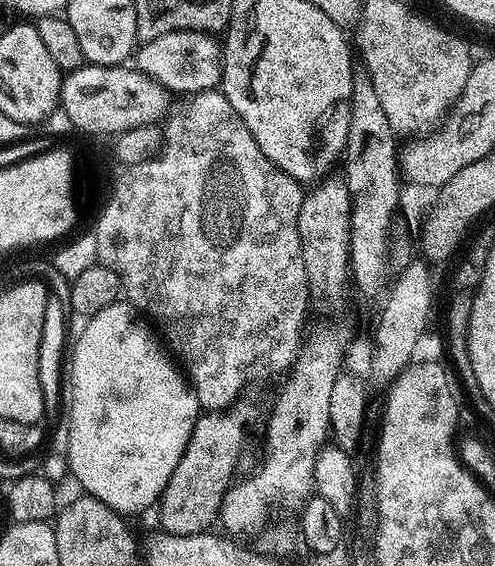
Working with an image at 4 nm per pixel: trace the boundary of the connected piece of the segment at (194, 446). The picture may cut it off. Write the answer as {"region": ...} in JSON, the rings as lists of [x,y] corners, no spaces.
{"region":[[[240,397],[221,411],[204,411],[196,420],[190,441],[182,453],[182,461],[170,473],[170,481],[158,500],[159,530],[165,535],[190,537],[203,535],[211,523],[217,522],[220,506],[237,474],[240,454],[244,451],[244,431],[262,419],[260,407],[246,397]]]}

